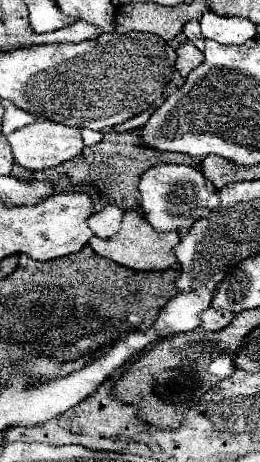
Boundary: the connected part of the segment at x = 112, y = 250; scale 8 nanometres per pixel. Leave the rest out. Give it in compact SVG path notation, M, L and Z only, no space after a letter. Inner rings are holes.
M129 211L123 215L121 229L117 235L109 239L99 239L99 237L89 239L89 245L97 255L111 259L117 265L123 265L133 271L165 271L177 265L177 257L173 251L177 243L179 243L179 233L157 233L137 211Z

